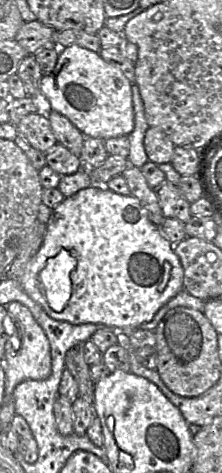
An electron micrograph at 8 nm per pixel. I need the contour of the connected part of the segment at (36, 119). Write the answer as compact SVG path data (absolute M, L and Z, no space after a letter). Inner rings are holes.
M37 113L24 116L16 125L16 130L31 147L42 153L57 143L49 120Z

